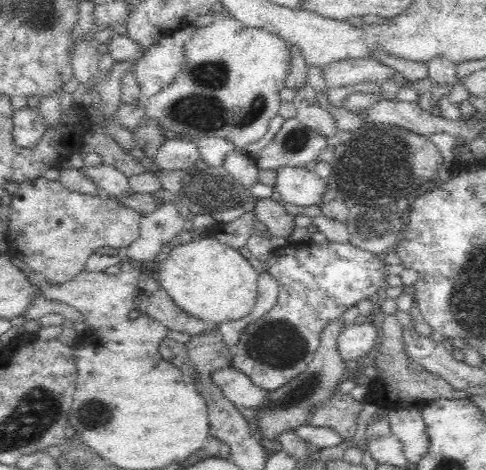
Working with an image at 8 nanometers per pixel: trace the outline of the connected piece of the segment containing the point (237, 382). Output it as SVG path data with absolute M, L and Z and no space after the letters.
M232 365L213 372L212 380L235 406L239 405L239 407L257 411L268 404L266 397L269 392L257 387L249 377L237 371Z

